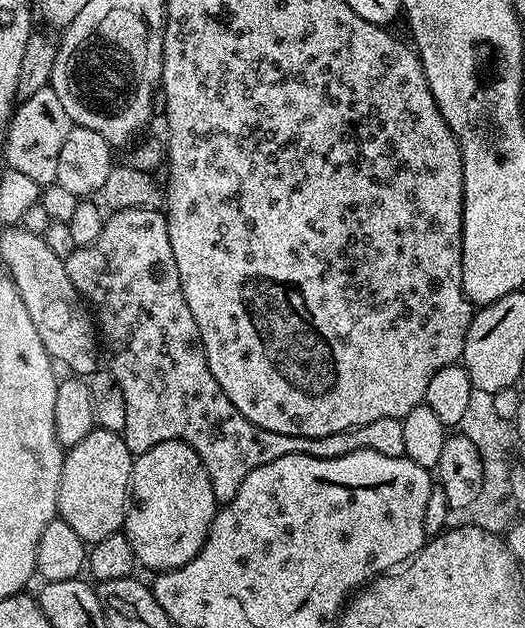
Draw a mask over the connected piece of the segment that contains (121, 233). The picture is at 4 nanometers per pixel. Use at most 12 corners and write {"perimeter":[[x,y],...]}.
{"perimeter":[[162,209],[65,258],[131,455],[183,441],[219,506],[284,455],[406,455],[396,417],[264,431],[196,343]]}

